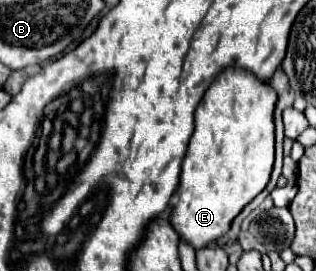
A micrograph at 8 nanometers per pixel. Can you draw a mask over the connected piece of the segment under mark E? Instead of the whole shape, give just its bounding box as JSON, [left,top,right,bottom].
[168,68,276,250]

